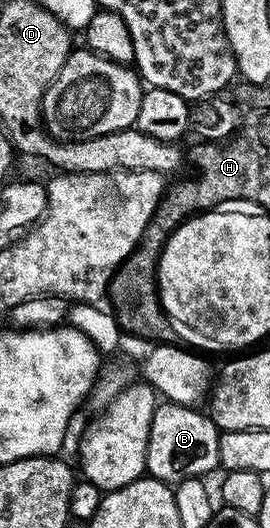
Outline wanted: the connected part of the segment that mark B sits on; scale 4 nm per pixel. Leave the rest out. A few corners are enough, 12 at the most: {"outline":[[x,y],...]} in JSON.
{"outline":[[162,402],[147,441],[148,474],[163,483],[218,470],[208,414]]}

